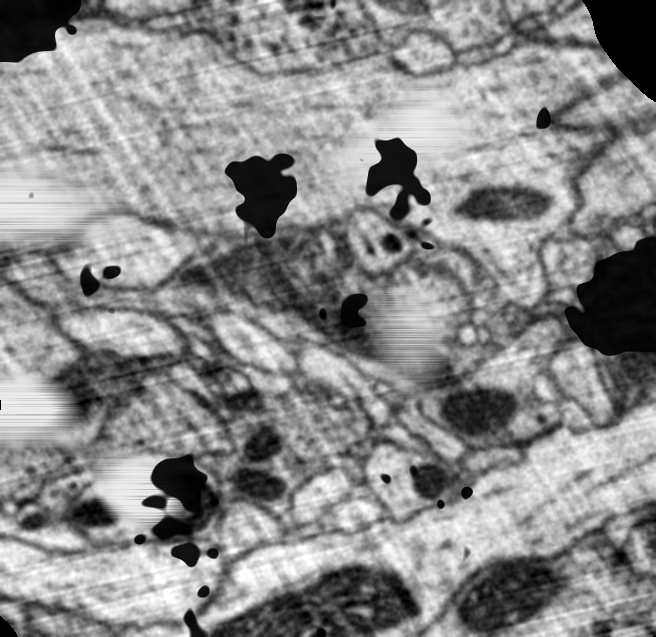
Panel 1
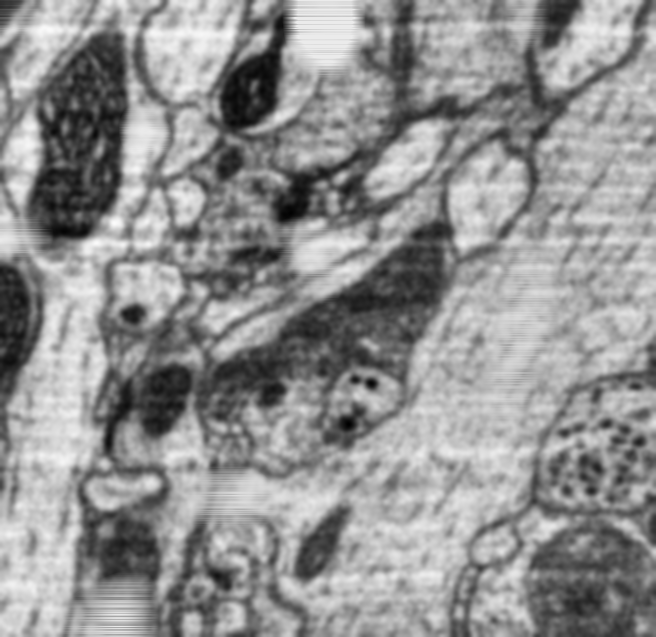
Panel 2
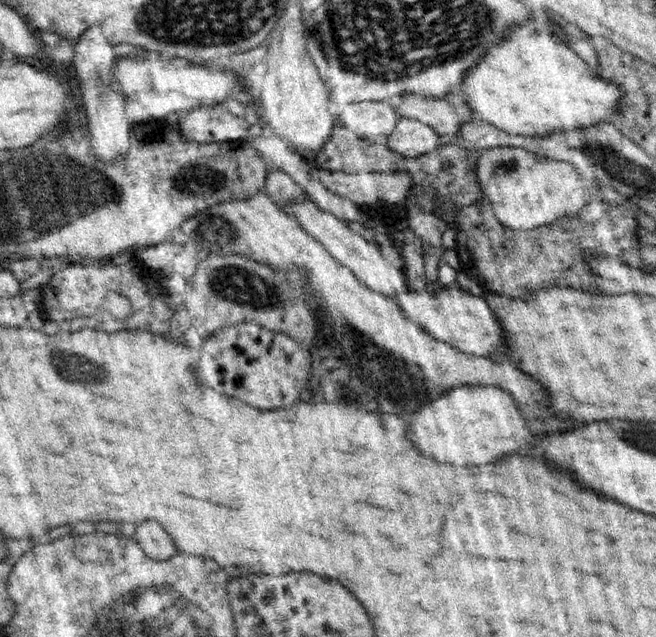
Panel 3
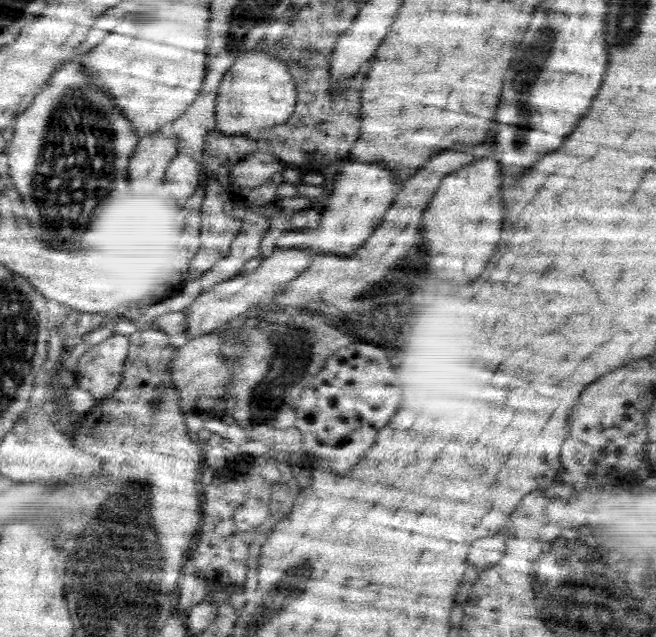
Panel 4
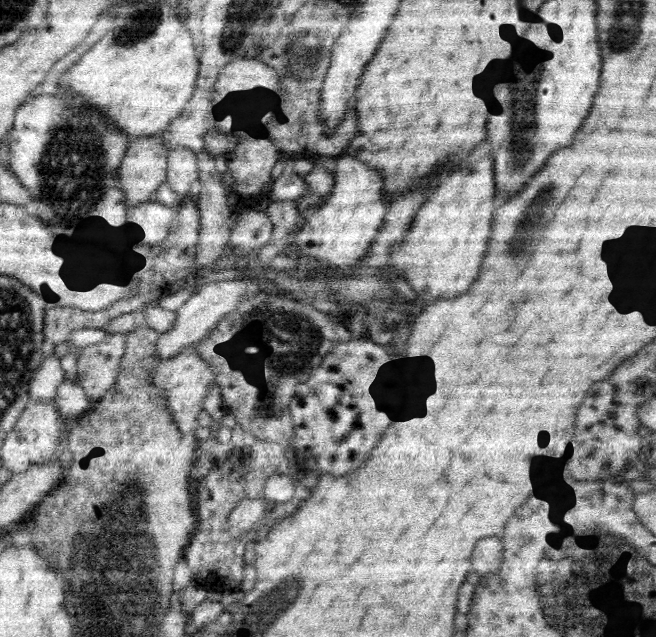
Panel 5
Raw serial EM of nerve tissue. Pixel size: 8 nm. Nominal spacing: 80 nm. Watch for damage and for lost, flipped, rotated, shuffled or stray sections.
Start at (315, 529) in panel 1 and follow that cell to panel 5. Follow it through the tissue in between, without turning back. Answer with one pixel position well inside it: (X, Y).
(152, 222)

